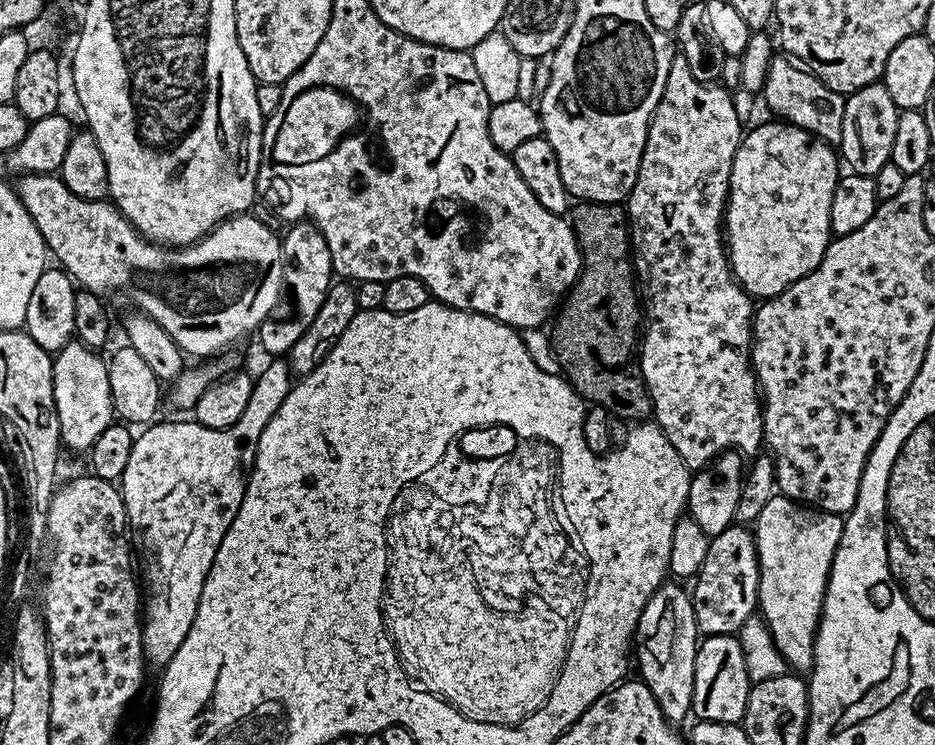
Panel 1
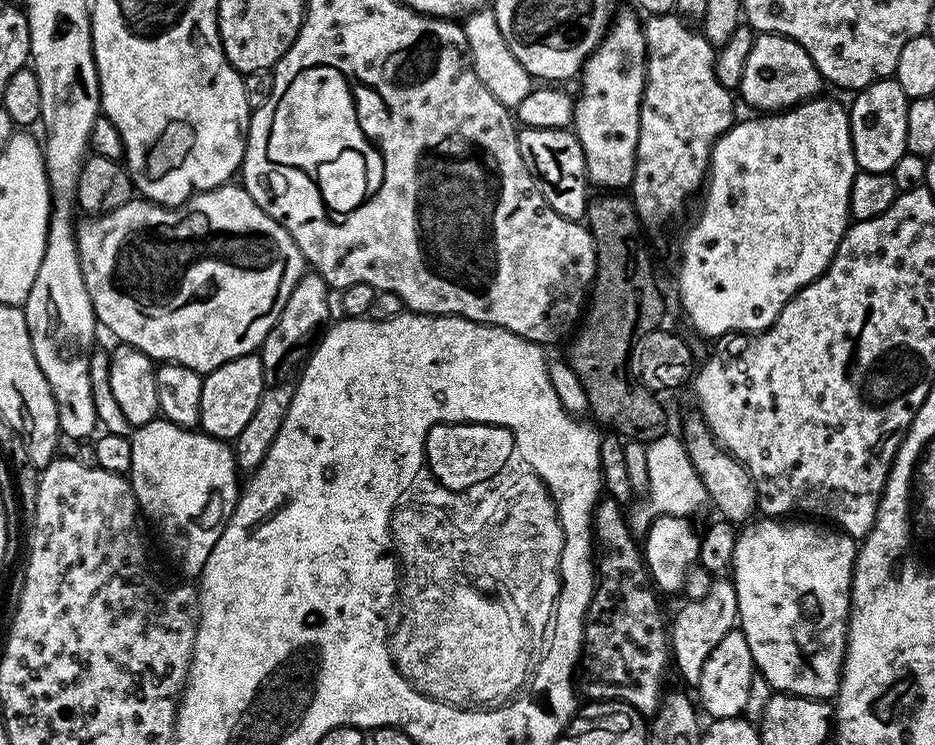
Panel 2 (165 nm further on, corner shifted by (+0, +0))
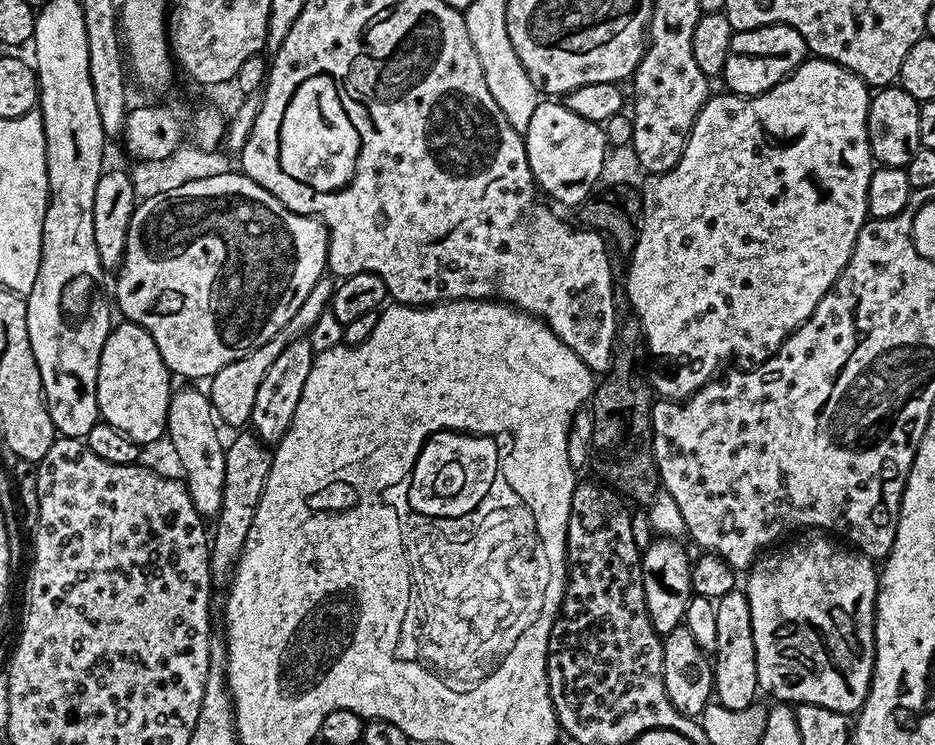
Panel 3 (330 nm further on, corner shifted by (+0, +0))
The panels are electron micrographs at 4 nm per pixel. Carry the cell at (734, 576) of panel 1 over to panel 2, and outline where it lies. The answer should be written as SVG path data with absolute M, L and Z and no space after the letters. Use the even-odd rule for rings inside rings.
M713 579L710 594L697 600L685 599L684 605L676 612L676 617L670 620L670 660L680 671L680 676L692 686L699 685L702 678L702 666L706 666L706 658L714 654L718 642L726 638L738 624L738 594L731 579Z

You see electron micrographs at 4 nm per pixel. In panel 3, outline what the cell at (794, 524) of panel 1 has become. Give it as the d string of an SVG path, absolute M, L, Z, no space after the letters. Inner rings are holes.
M831 535L809 536L812 536L809 540L796 540L785 548L765 551L747 573L746 595L754 630L756 683L761 693L769 692L776 702L793 706L813 704L826 710L856 714L868 697L876 661L878 568L865 552Z

